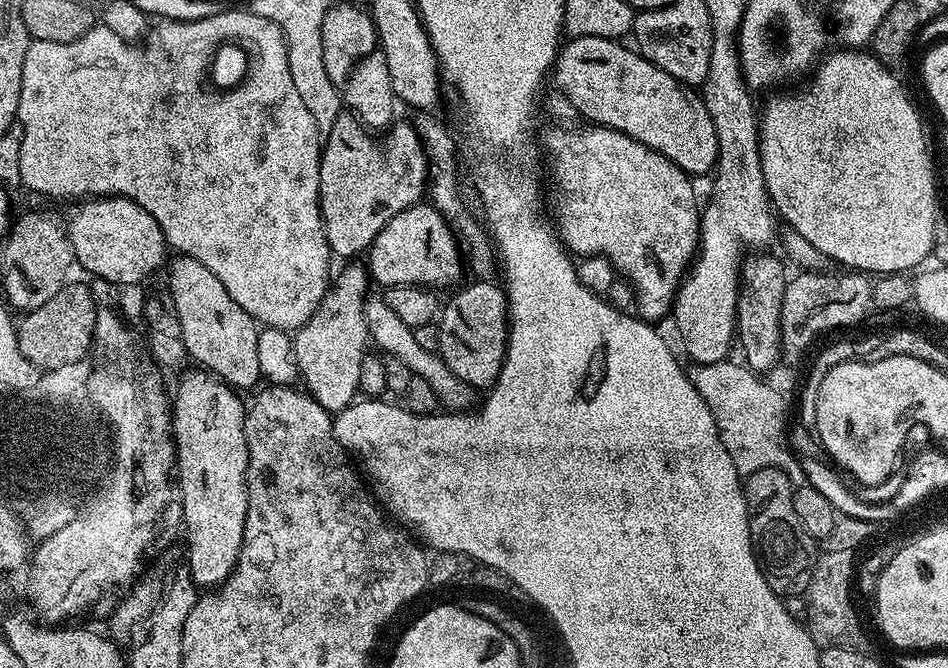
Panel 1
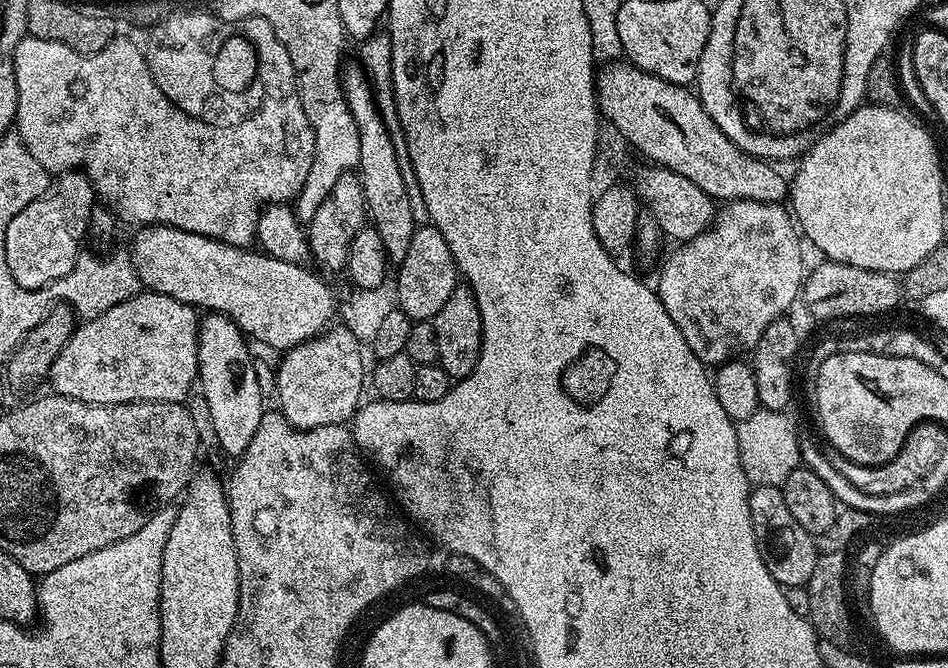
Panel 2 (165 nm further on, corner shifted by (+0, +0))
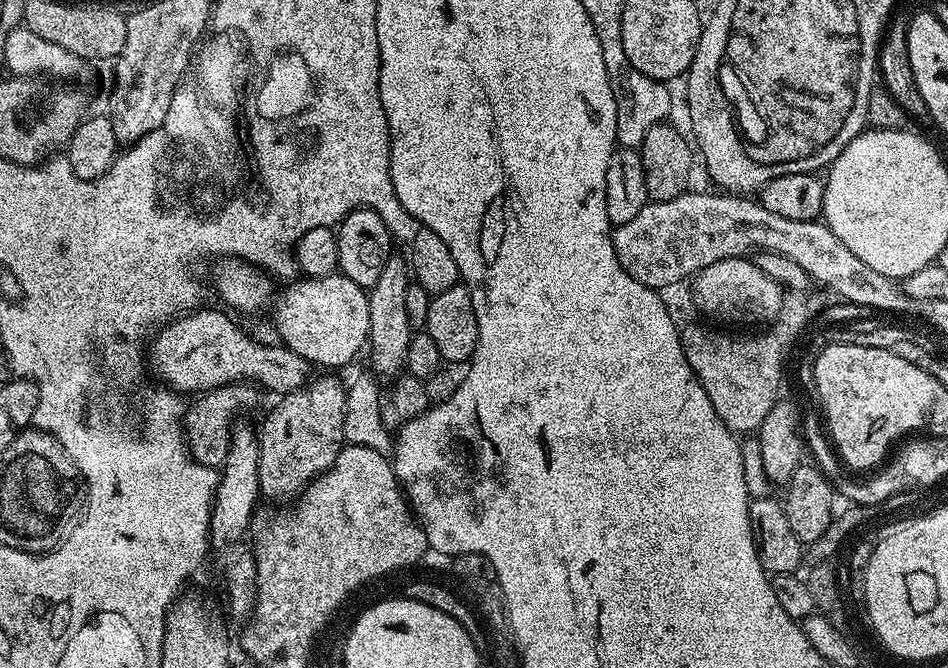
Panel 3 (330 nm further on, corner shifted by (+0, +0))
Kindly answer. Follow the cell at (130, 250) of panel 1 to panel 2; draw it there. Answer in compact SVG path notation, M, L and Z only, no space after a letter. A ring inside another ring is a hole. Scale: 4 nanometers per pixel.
M149 224L137 232L140 233L132 240L130 255L140 283L147 291L178 298L178 302L190 304L197 310L229 316L245 337L253 341L256 339L268 348L287 350L312 340L333 323L332 315L337 315L338 300L336 304L336 296L332 293L331 286L322 277L315 276L310 270L311 267L282 262L251 247L239 248L209 236L178 230L165 224Z

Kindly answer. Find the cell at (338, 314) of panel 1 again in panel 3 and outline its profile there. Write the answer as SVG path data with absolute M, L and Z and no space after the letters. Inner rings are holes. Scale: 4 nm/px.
M320 374L324 376L317 375L315 378L309 379L308 383L304 387L289 392L287 394L281 395L280 400L276 404L276 409L269 414L264 420L264 425L259 425L258 435L260 438L260 457L258 458L258 474L260 475L260 495L266 501L268 500L288 500L287 502L292 502L299 497L300 493L316 479L317 476L322 475L324 471L334 462L334 458L338 458L341 448L344 447L346 441L343 434L343 414L344 414L344 397L345 388L341 384L341 381L337 379L335 375L332 374Z

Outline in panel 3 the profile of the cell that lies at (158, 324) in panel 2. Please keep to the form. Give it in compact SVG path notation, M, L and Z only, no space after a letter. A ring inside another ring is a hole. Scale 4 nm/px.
M201 307L194 312L185 312L179 318L173 318L159 329L150 340L150 364L152 360L152 372L157 376L161 385L167 386L173 392L181 394L203 394L212 388L221 388L227 384L251 382L261 389L269 388L275 394L287 394L304 387L313 375L313 365L309 364L302 354L294 354L294 350L285 348L279 342L273 344L259 344L252 336L247 336L230 317L227 311L218 312Z

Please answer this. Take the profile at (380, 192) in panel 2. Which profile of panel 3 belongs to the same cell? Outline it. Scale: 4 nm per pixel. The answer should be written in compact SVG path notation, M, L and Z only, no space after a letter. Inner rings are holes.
M399 254L389 256L386 266L382 266L382 278L367 289L370 306L370 330L368 331L367 355L372 355L370 367L377 377L395 378L405 371L406 352L410 350L410 338L414 330L406 314L406 290L410 283L410 264Z

